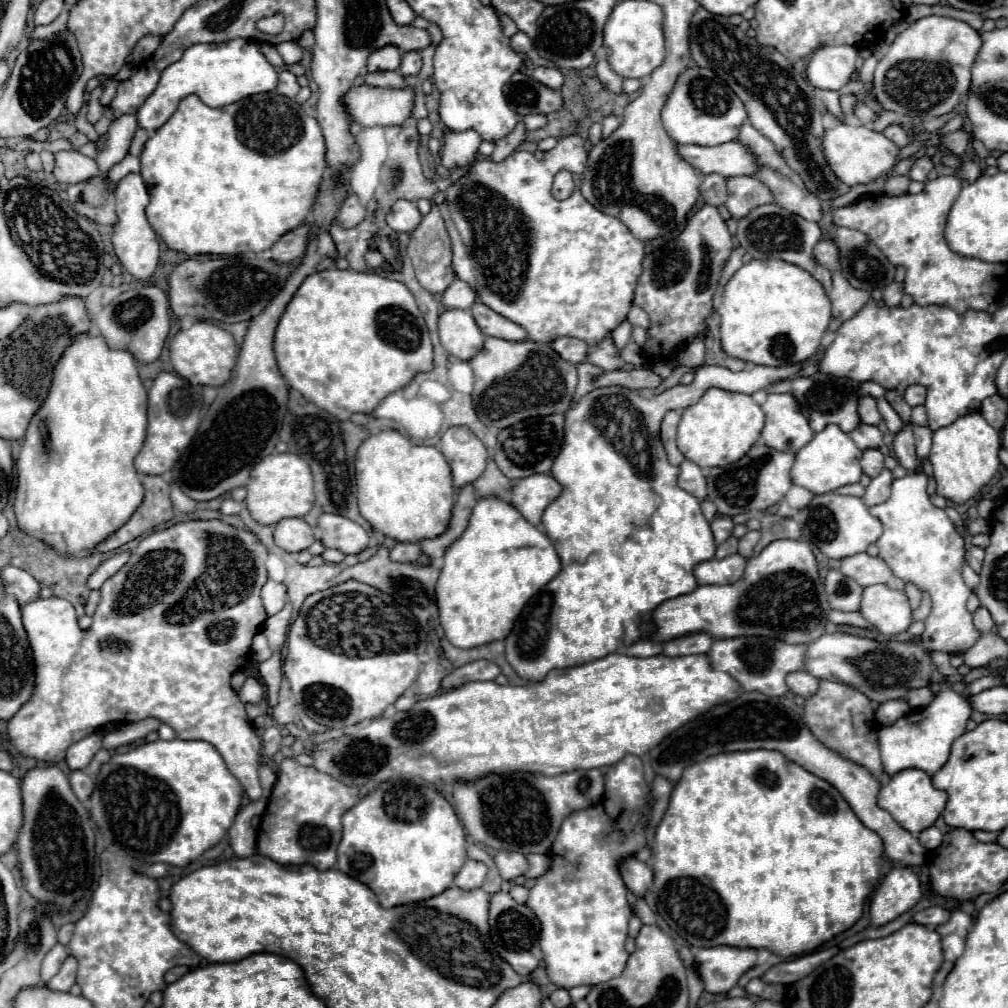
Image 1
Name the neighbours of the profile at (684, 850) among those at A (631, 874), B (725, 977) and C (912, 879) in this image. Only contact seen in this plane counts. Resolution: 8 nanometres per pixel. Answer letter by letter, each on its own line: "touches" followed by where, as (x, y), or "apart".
A: touches (653, 875)
B: touches (726, 945)
C: touches (875, 888)

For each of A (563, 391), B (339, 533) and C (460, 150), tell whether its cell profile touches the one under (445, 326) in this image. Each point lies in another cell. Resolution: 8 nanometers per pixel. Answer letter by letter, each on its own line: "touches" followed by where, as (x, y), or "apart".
A: touches (479, 349)
B: apart
C: apart

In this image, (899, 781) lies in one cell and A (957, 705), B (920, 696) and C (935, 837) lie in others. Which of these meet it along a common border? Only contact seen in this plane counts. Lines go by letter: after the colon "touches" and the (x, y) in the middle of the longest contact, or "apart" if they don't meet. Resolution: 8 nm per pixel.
A: touches (911, 767)
B: apart
C: touches (925, 829)

